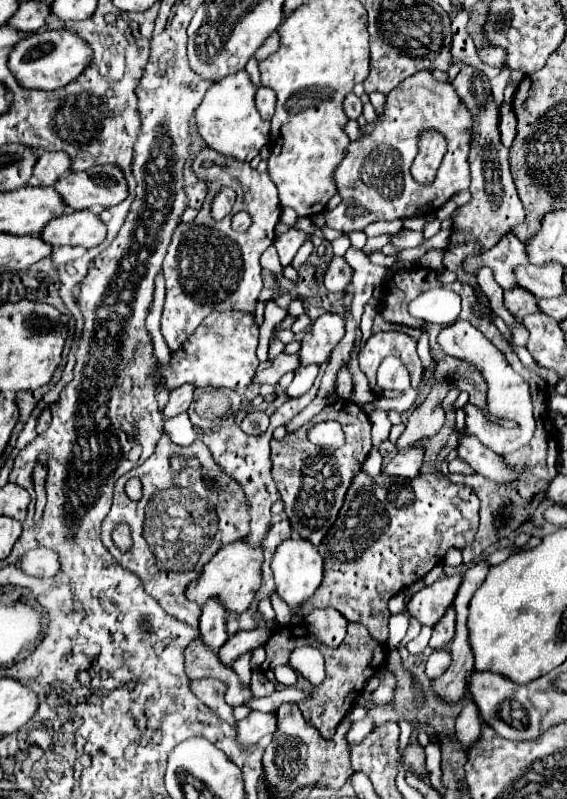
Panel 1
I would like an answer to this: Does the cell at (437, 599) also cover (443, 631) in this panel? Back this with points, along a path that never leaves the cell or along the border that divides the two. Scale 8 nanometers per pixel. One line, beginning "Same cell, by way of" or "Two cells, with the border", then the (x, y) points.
Two cells, with the border (432, 627), (433, 625), (437, 624), (437, 621), (441, 620), (441, 617), (445, 616), (445, 613), (448, 612), (450, 606), (453, 604)

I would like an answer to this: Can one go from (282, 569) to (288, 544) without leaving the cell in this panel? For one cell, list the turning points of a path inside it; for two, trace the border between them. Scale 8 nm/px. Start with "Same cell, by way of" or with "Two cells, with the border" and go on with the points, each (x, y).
Same cell, by way of (284, 557)

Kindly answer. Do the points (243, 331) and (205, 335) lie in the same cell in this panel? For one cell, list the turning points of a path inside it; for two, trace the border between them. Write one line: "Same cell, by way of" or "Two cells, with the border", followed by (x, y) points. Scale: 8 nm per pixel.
Same cell, by way of (225, 347)

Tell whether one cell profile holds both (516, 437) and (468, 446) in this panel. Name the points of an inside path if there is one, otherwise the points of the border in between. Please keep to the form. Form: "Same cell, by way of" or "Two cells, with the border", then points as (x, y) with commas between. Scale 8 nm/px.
Two cells, with the border (463, 408), (466, 415), (466, 430), (470, 434), (477, 436), (478, 440), (485, 447), (492, 449), (497, 455), (502, 456)

